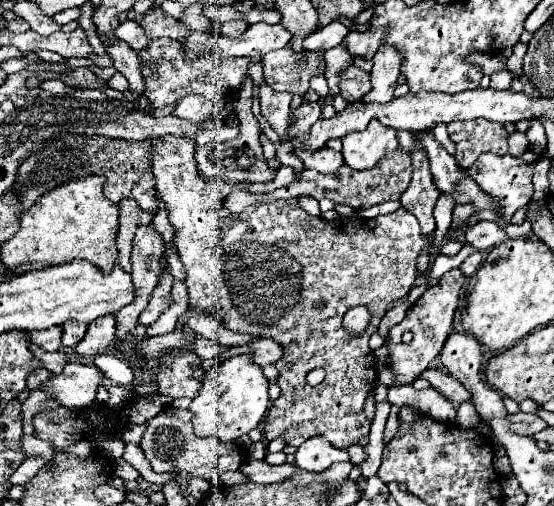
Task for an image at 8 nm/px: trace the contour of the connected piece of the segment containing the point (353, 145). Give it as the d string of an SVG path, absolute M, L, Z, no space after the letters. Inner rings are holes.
M372 120L364 132L352 132L342 138L344 164L354 170L372 168L382 156L394 152L396 148L396 130L382 126L378 120Z

